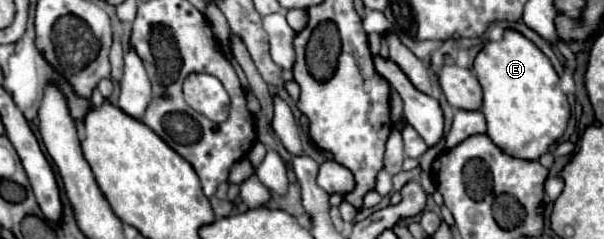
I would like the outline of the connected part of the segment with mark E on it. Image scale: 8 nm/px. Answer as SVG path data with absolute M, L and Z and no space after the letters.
M508 30L502 42L488 42L484 50L476 56L474 72L484 90L484 106L482 112L488 122L488 138L502 148L502 152L520 158L520 160L538 160L548 148L564 134L566 124L570 120L570 104L566 94L560 90L558 74L552 68L550 60L522 34Z

